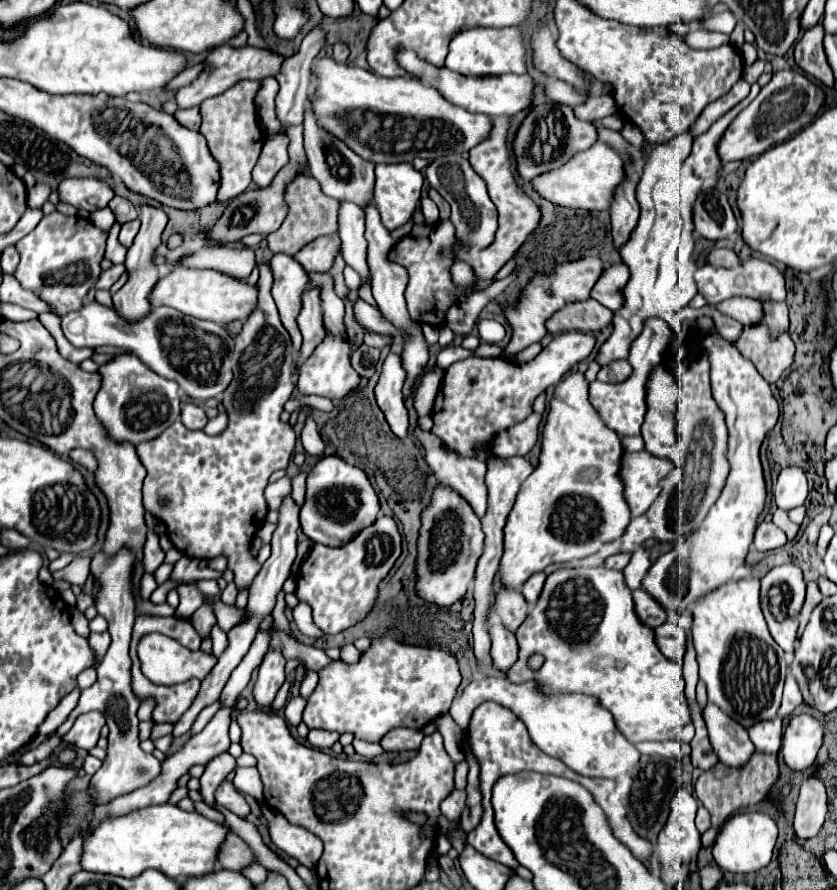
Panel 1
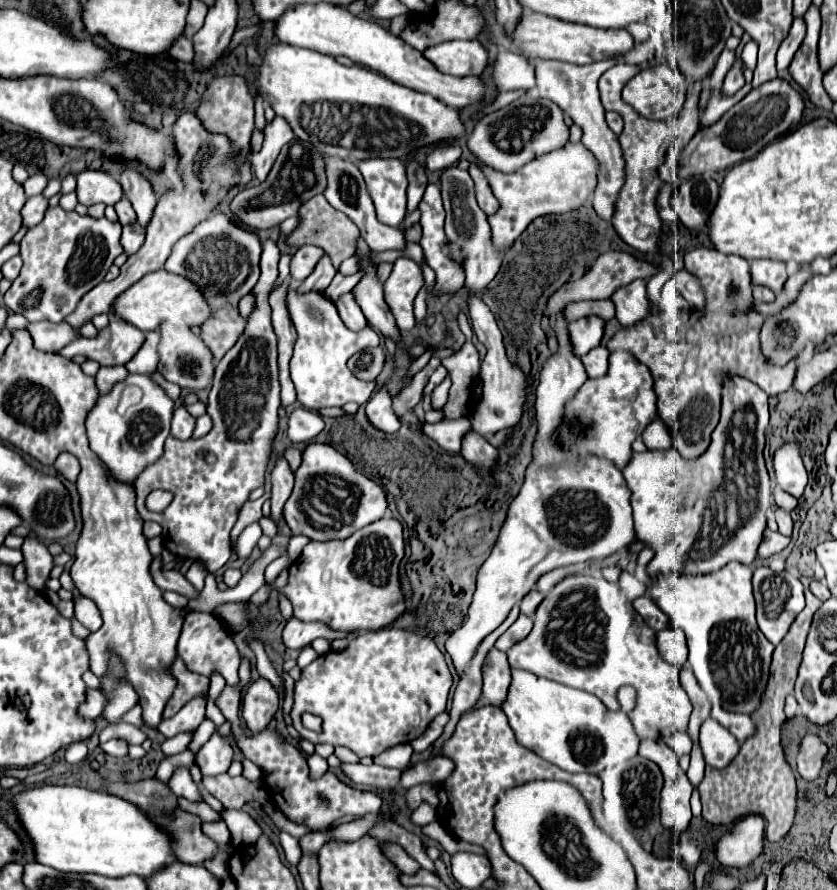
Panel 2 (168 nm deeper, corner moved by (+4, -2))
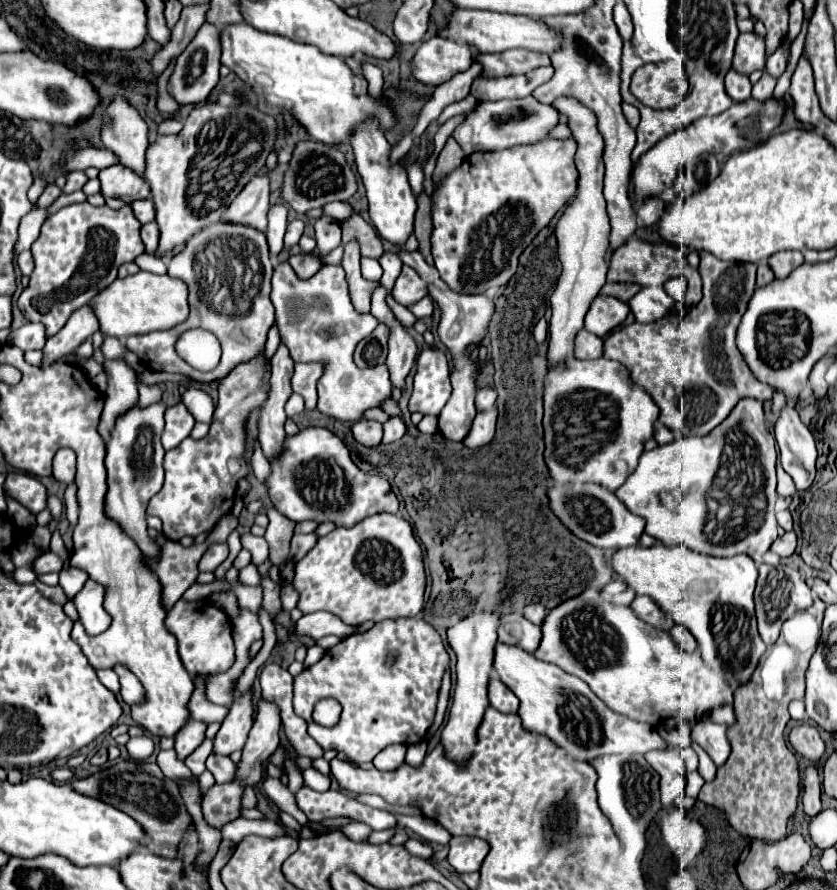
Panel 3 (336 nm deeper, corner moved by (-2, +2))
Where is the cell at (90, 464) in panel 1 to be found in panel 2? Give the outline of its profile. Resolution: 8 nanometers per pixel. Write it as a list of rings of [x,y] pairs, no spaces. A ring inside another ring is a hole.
[[[69,452],[59,454],[59,458],[55,460],[55,468],[57,468],[67,480],[71,480],[71,482],[75,482],[77,476],[79,476],[79,472],[81,472],[79,460],[77,460],[73,454],[69,454]]]

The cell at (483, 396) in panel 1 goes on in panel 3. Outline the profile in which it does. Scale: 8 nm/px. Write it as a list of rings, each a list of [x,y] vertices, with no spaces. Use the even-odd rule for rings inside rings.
[[[599,294],[585,316],[585,330],[599,338],[605,338],[615,326],[619,326],[629,314],[629,306],[617,298],[605,298]]]

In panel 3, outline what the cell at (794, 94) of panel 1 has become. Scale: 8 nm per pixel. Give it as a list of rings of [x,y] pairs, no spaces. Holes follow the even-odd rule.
[[[749,98],[745,102],[737,102],[733,108],[725,110],[725,114],[719,114],[713,118],[707,118],[707,116],[699,118],[689,128],[669,134],[667,138],[657,142],[657,146],[653,146],[653,150],[645,152],[637,160],[637,166],[633,166],[631,188],[629,188],[631,200],[641,204],[647,198],[661,196],[663,190],[673,186],[673,182],[677,178],[677,168],[687,164],[689,160],[697,158],[697,156],[701,156],[703,152],[729,156],[737,150],[747,150],[747,148],[759,146],[779,126],[781,116],[783,116],[783,102],[781,100],[769,98],[765,102],[757,102],[757,100]]]

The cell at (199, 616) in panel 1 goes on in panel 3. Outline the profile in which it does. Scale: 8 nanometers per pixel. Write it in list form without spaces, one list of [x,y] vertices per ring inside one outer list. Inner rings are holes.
[[[179,600],[169,614],[165,616],[165,626],[177,638],[179,658],[191,676],[201,674],[217,674],[225,672],[235,662],[235,646],[231,638],[231,624],[223,610],[217,610],[213,604],[205,604],[205,600]]]

